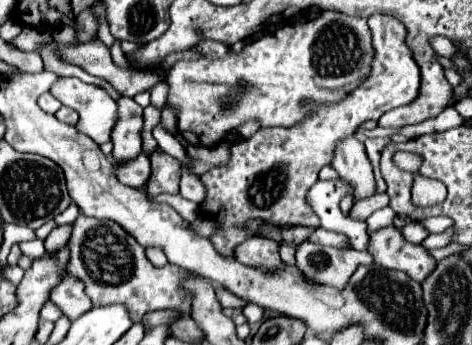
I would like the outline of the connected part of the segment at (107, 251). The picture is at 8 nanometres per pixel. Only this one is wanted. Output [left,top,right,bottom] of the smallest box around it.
[68,216,192,322]

